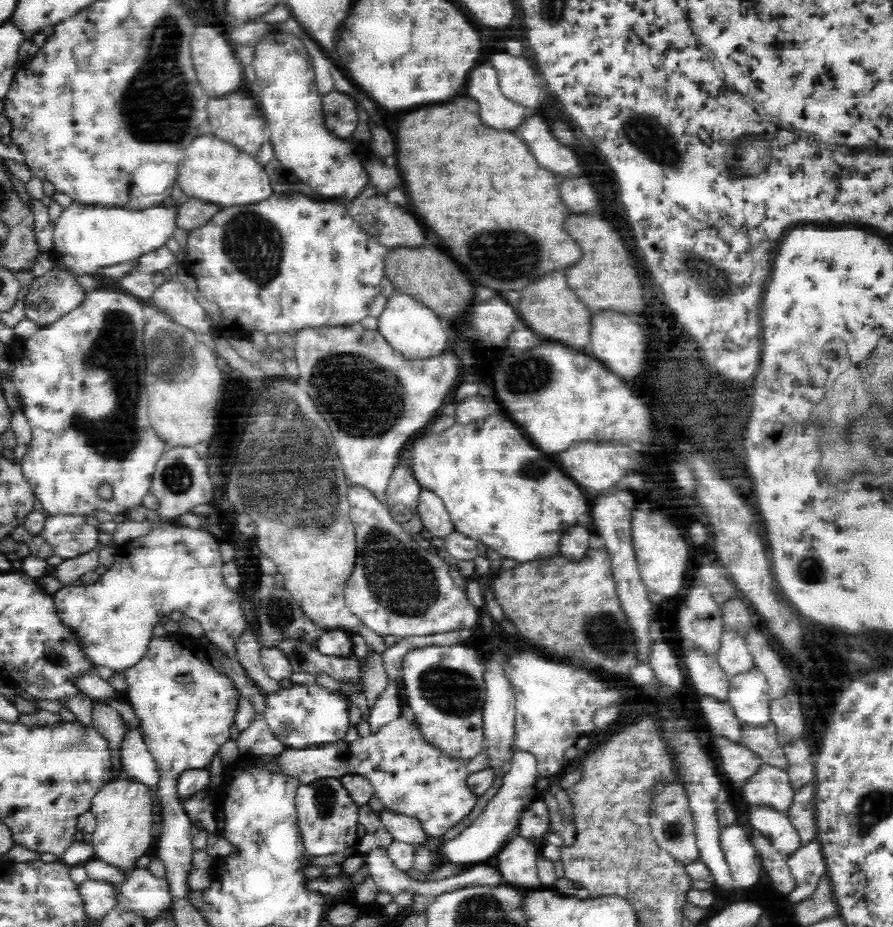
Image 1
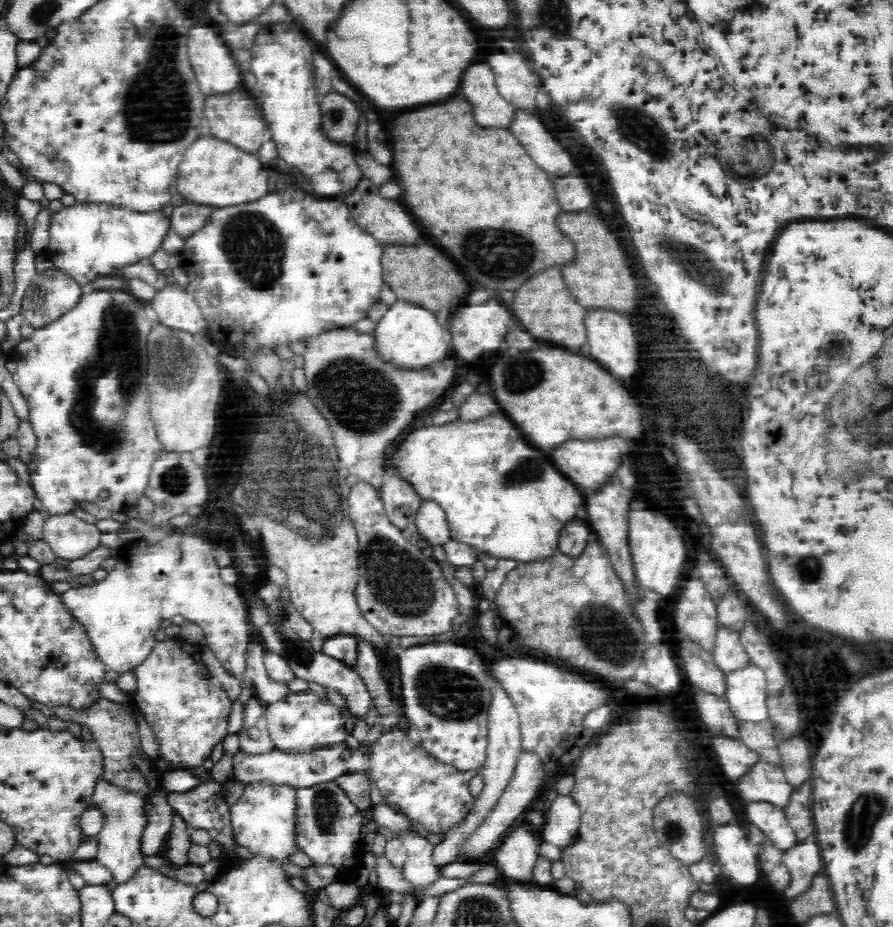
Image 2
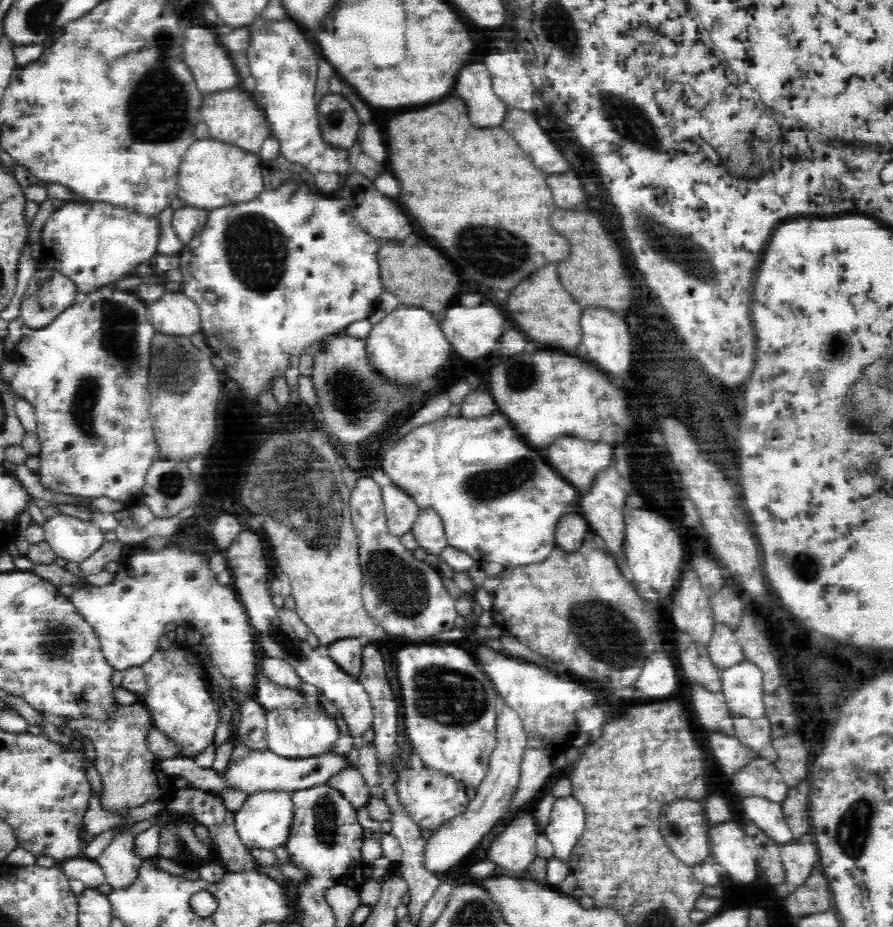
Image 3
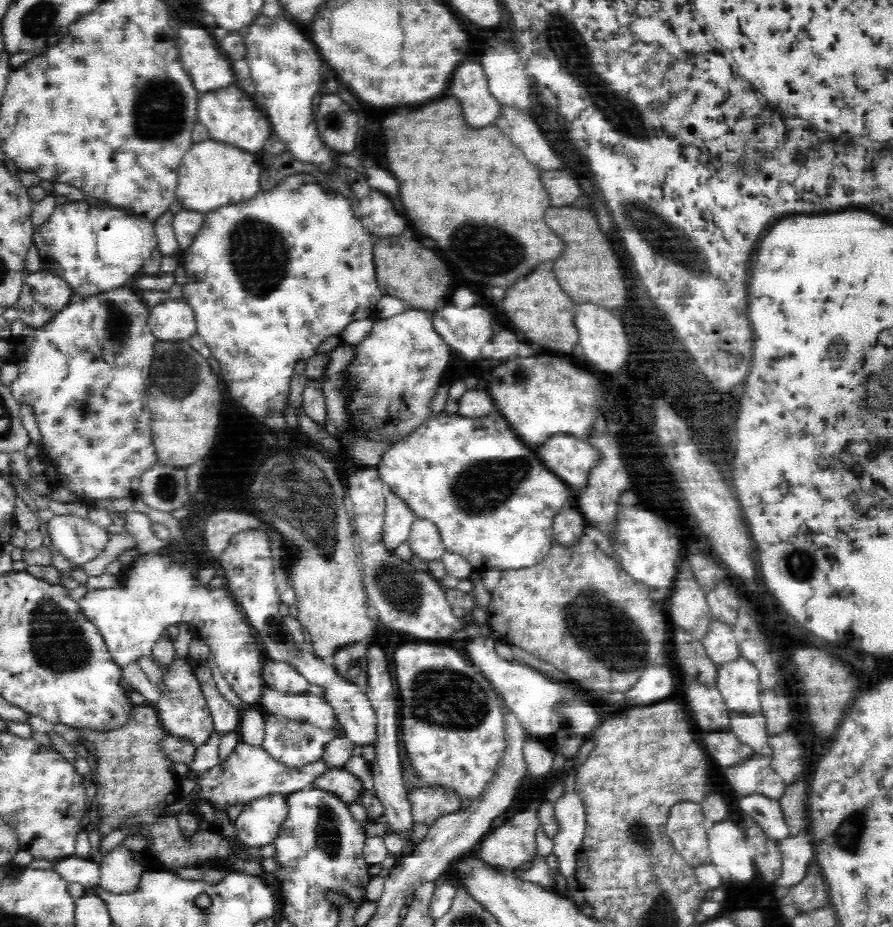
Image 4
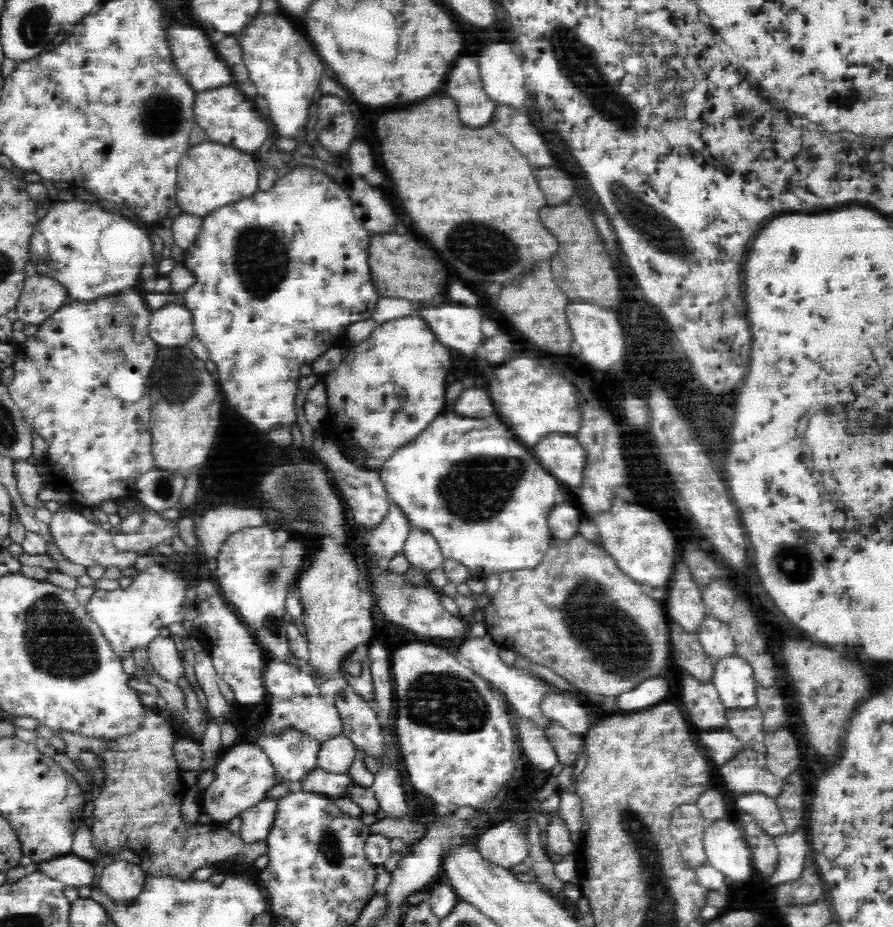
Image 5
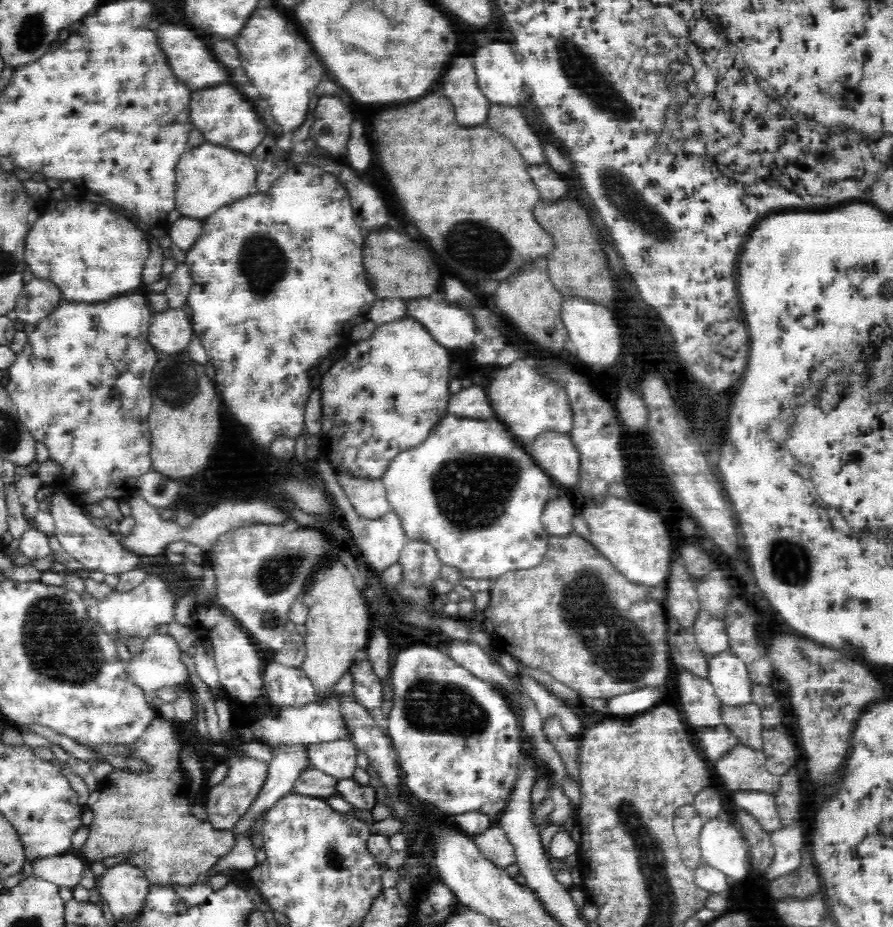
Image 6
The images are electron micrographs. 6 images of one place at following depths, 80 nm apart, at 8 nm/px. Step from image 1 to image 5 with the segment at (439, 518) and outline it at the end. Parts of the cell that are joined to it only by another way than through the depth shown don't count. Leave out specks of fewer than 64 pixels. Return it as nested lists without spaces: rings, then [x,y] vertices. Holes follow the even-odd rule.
[[[411,526],[403,551],[411,565],[422,569],[426,575],[430,570],[443,566],[444,555],[439,543],[426,528]]]

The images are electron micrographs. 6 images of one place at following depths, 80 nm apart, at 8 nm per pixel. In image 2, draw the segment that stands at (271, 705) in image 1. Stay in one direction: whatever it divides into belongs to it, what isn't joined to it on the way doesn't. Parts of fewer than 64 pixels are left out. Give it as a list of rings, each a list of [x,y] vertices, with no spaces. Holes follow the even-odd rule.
[[[312,689],[297,692],[290,690],[264,707],[270,737],[276,749],[282,752],[310,752],[312,749],[345,742],[345,710],[336,708],[327,696],[318,695]]]

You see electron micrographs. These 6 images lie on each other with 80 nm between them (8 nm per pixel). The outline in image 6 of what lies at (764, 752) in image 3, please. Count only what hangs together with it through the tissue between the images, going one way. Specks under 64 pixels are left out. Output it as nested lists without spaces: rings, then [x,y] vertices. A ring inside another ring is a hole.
[[[752,702],[748,706],[722,707],[722,722],[734,736],[740,739],[742,745],[763,750],[762,713],[760,707]]]

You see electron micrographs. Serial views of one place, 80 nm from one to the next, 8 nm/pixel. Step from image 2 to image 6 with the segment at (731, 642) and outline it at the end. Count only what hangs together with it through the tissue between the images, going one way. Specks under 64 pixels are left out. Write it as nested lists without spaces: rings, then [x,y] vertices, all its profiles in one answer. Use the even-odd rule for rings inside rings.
[[[704,609],[698,612],[698,618],[696,618],[692,629],[699,648],[708,660],[731,649],[724,621],[714,618]]]

